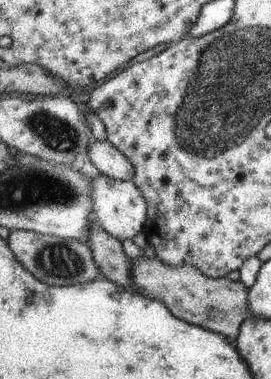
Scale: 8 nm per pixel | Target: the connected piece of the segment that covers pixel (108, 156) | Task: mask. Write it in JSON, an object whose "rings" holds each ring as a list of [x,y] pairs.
{"rings":[[[93,137],[88,158],[100,173],[110,175],[114,180],[134,181],[136,177],[136,169],[132,161],[109,138],[98,140]]]}

